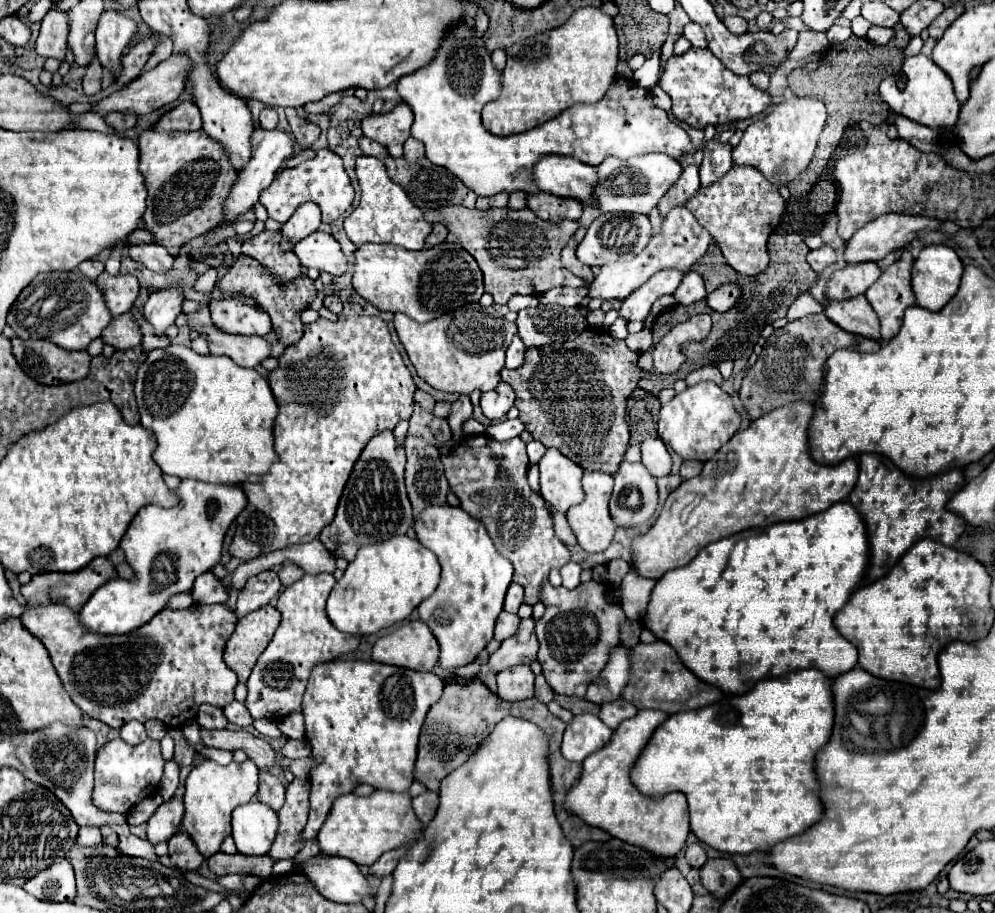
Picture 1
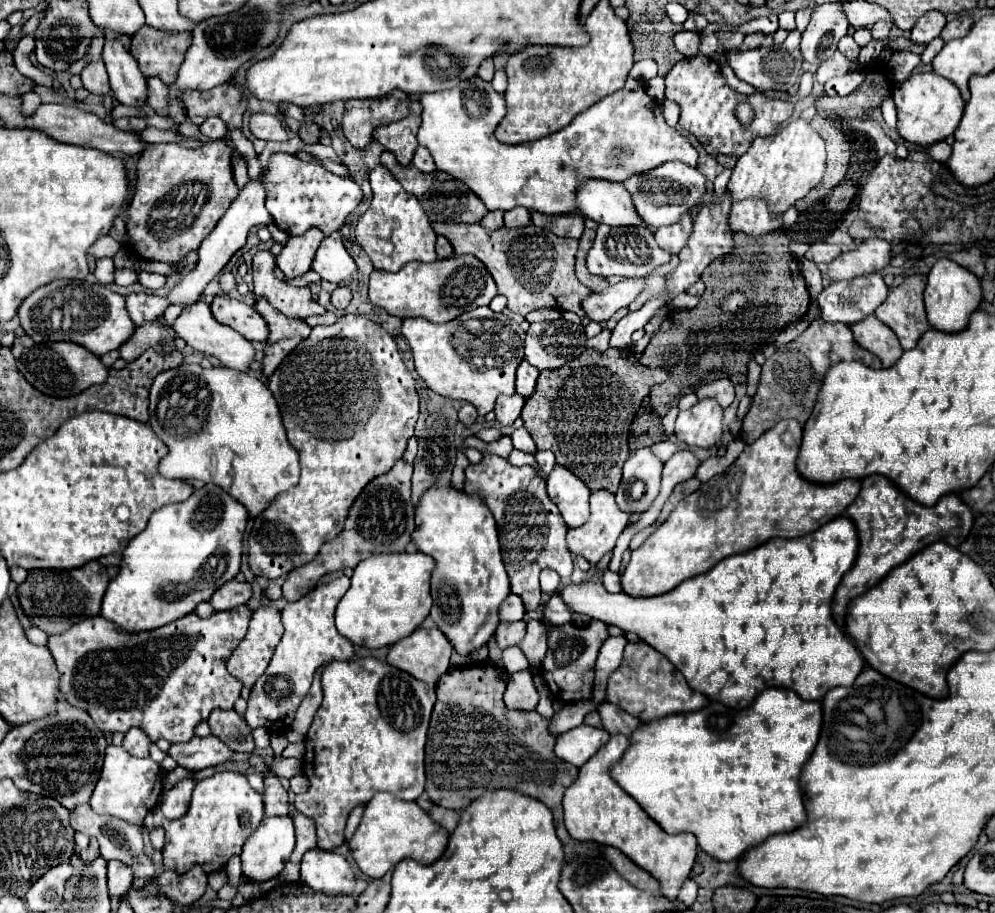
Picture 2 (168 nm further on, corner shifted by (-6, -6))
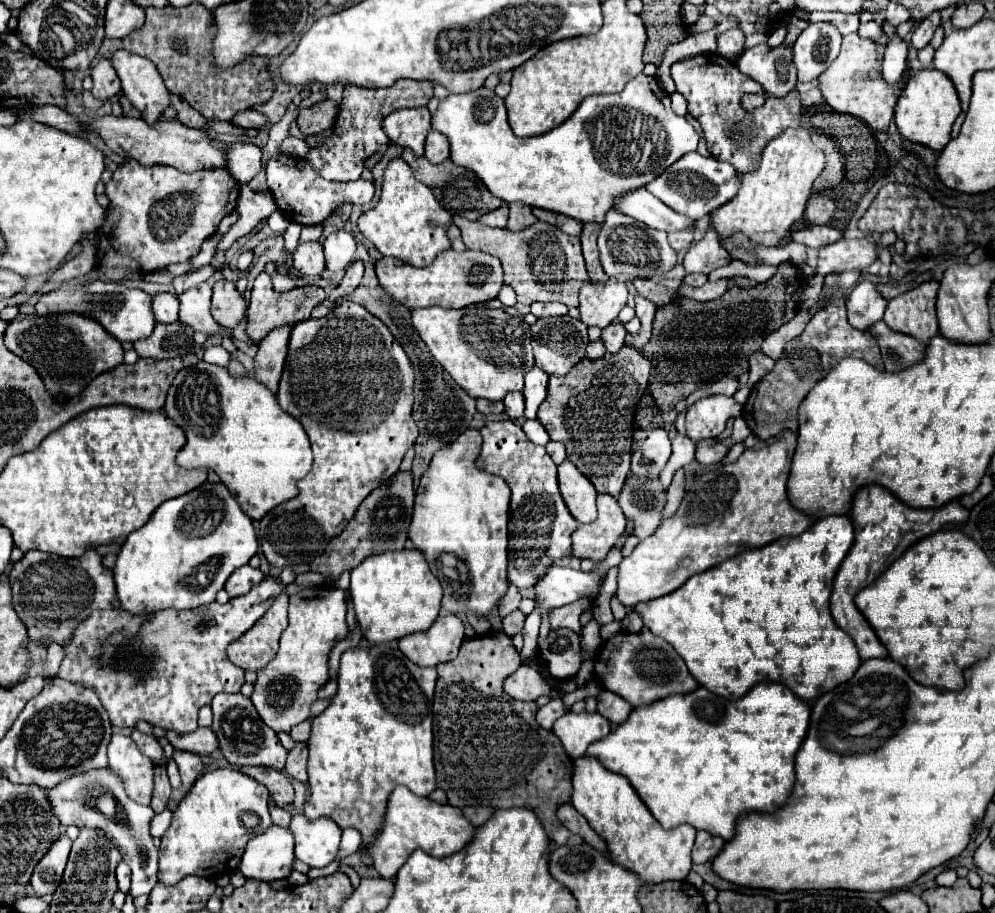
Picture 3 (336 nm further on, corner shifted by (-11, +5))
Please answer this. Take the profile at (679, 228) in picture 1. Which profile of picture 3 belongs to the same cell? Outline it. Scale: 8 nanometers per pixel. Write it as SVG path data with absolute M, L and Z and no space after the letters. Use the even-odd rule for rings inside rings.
M604 282L604 284L584 284L580 288L580 320L586 326L606 328L626 306L628 286L624 282Z

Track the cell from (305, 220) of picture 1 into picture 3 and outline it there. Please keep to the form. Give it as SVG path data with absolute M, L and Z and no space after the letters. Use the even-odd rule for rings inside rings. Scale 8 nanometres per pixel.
M302 242L292 252L292 264L300 274L322 274L324 252L320 242Z

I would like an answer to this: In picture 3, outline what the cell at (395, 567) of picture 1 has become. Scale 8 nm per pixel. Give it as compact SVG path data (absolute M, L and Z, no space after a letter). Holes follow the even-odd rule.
M420 550L382 552L368 556L352 570L350 598L362 634L370 642L390 642L412 632L426 630L438 616L442 586L430 572Z

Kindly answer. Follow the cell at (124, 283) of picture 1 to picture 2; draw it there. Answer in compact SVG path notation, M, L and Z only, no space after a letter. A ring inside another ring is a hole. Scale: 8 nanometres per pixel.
M131 293L125 299L127 299L127 311L135 325L161 319L165 315L165 309L171 305L169 299L147 295L147 293Z

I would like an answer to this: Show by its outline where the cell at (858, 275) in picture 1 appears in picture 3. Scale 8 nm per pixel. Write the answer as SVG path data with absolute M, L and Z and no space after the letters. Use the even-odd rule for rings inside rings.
M862 278L852 292L846 296L846 310L848 320L854 328L866 330L874 322L882 320L888 300L878 292L876 284L868 278Z

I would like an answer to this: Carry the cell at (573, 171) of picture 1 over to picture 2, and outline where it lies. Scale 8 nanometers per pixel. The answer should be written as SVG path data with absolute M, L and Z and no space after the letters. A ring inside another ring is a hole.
M591 179L577 189L577 203L581 213L597 223L607 223L611 227L647 227L651 233L655 233L655 229L637 215L633 199L621 183Z

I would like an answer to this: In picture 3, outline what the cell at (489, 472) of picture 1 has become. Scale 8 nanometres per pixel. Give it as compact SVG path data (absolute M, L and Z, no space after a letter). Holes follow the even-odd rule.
M502 420L502 422L488 422L480 428L480 434L484 438L484 446L480 456L476 458L476 468L502 476L504 482L510 486L512 498L510 498L510 522L508 522L508 580L510 584L518 588L532 588L540 576L558 560L562 558L572 558L572 532L578 528L576 518L568 512L562 494L558 492L558 482L556 482L556 464L552 458L546 454L544 446L534 446L522 432L518 424L512 420Z

